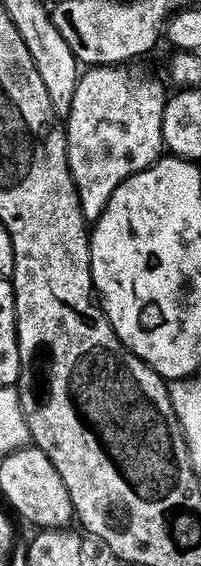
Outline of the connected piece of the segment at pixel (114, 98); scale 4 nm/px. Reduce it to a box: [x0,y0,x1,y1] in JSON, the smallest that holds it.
[64,65,165,221]

